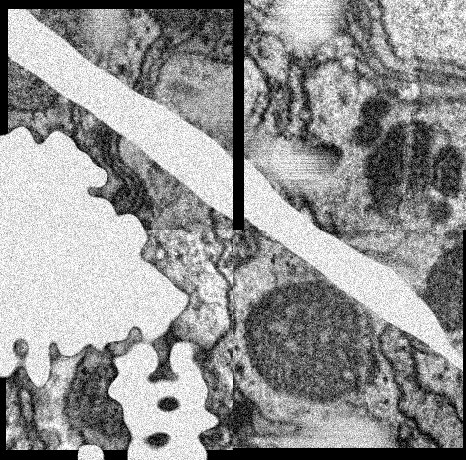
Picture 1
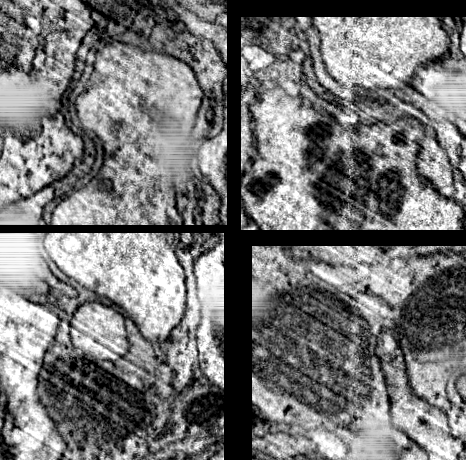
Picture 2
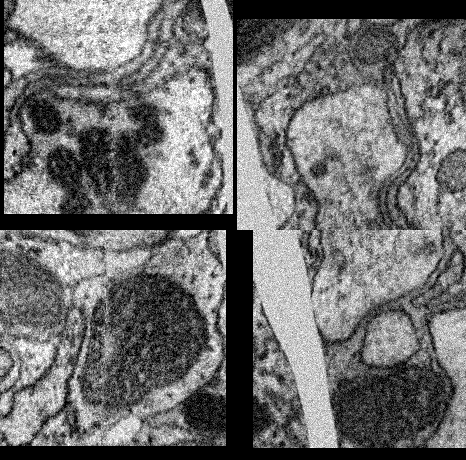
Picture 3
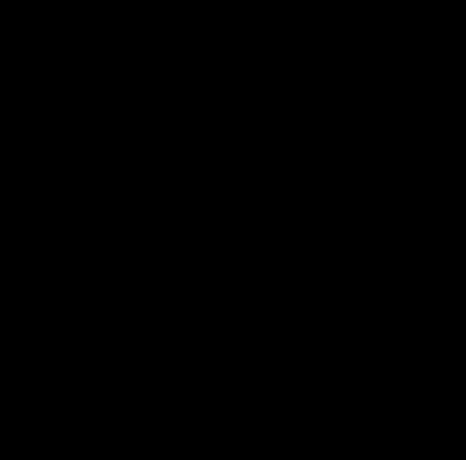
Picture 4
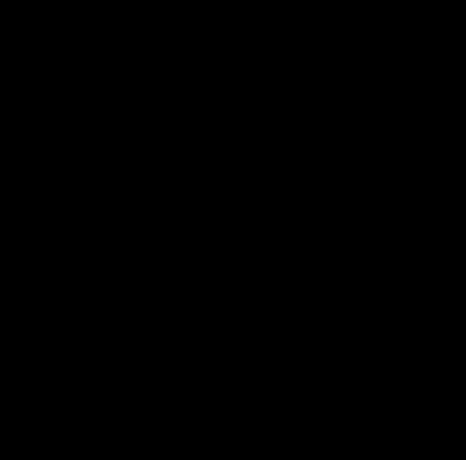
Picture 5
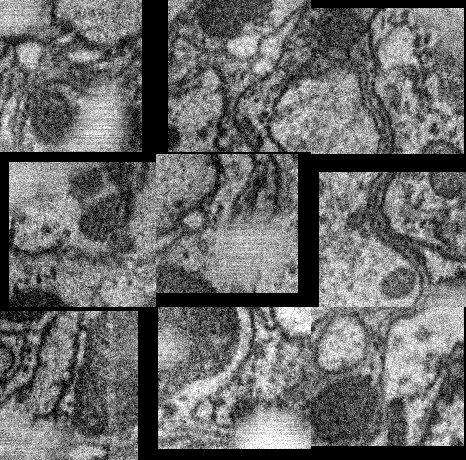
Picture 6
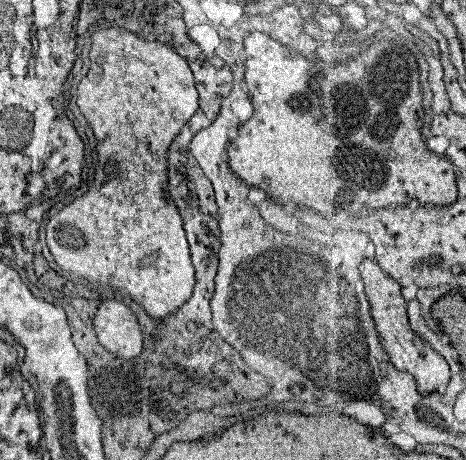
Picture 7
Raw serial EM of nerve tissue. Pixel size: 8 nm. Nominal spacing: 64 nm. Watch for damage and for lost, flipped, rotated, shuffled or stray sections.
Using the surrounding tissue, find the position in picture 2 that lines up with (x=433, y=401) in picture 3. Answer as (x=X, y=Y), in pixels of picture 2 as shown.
(x=63, y=395)

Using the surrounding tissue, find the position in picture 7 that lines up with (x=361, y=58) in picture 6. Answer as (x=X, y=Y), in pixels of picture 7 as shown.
(x=90, y=21)

